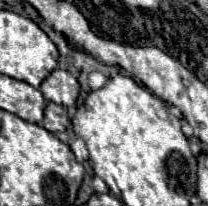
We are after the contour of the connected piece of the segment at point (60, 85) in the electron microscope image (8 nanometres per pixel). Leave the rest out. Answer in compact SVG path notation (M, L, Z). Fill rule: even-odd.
M54 70L40 84L40 92L48 102L71 107L76 104L80 93L78 80L66 70Z

